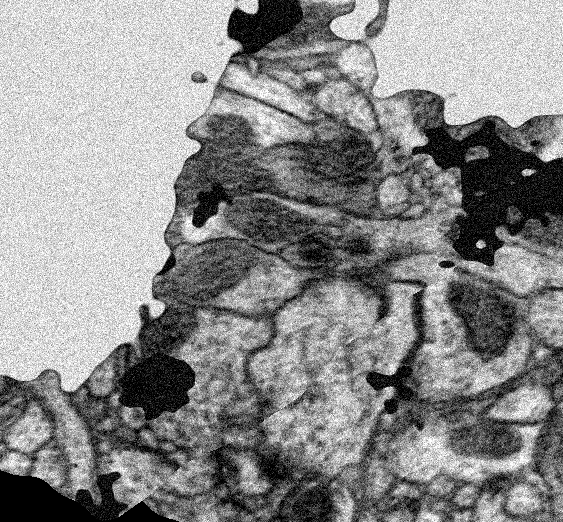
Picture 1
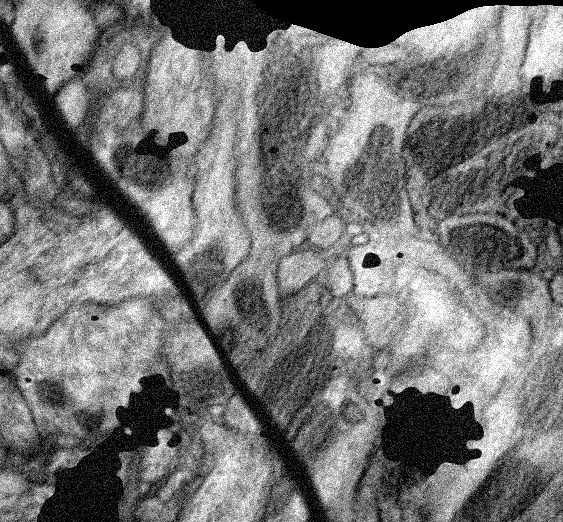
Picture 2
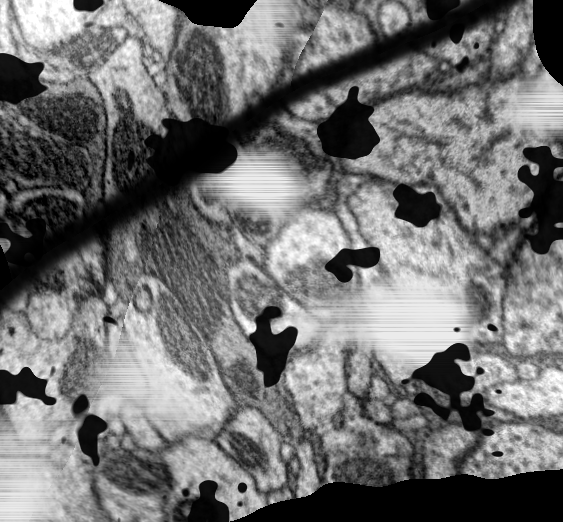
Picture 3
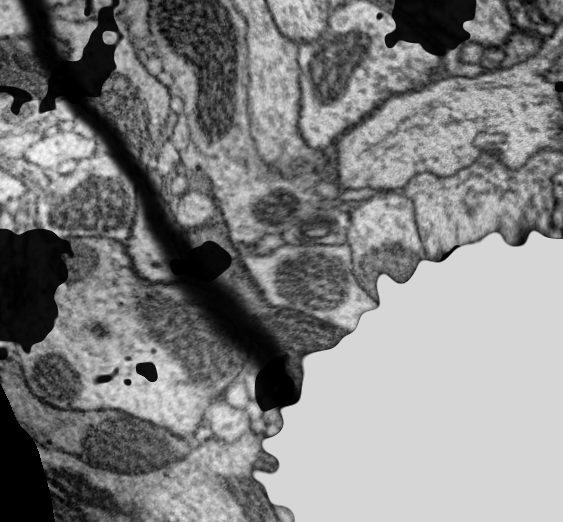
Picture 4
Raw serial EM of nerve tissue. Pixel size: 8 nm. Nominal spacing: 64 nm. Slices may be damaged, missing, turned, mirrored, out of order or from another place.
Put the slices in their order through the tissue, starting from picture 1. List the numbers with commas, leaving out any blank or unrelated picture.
1, 4, 2, 3

